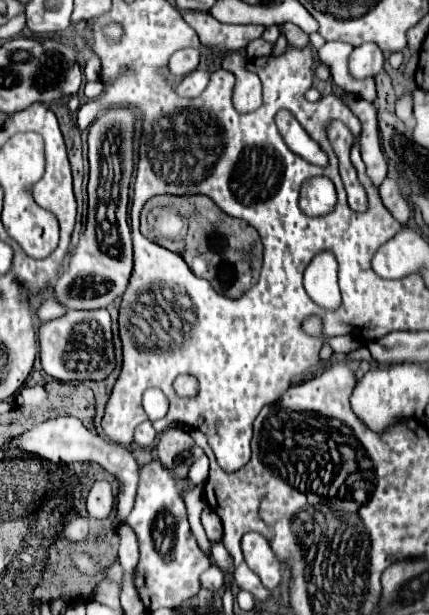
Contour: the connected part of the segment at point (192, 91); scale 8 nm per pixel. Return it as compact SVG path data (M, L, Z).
M197 69L193 73L189 73L187 77L183 77L183 81L177 85L175 93L179 97L197 97L209 83L209 73Z

